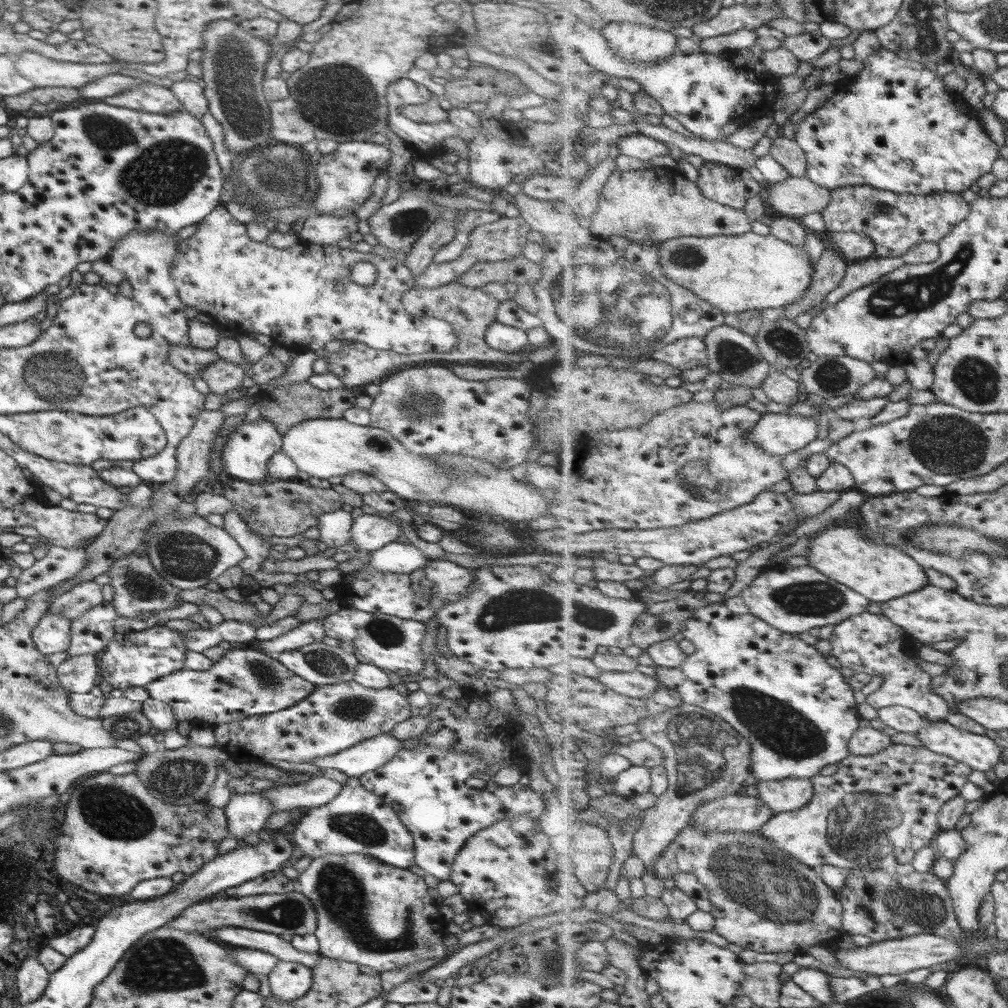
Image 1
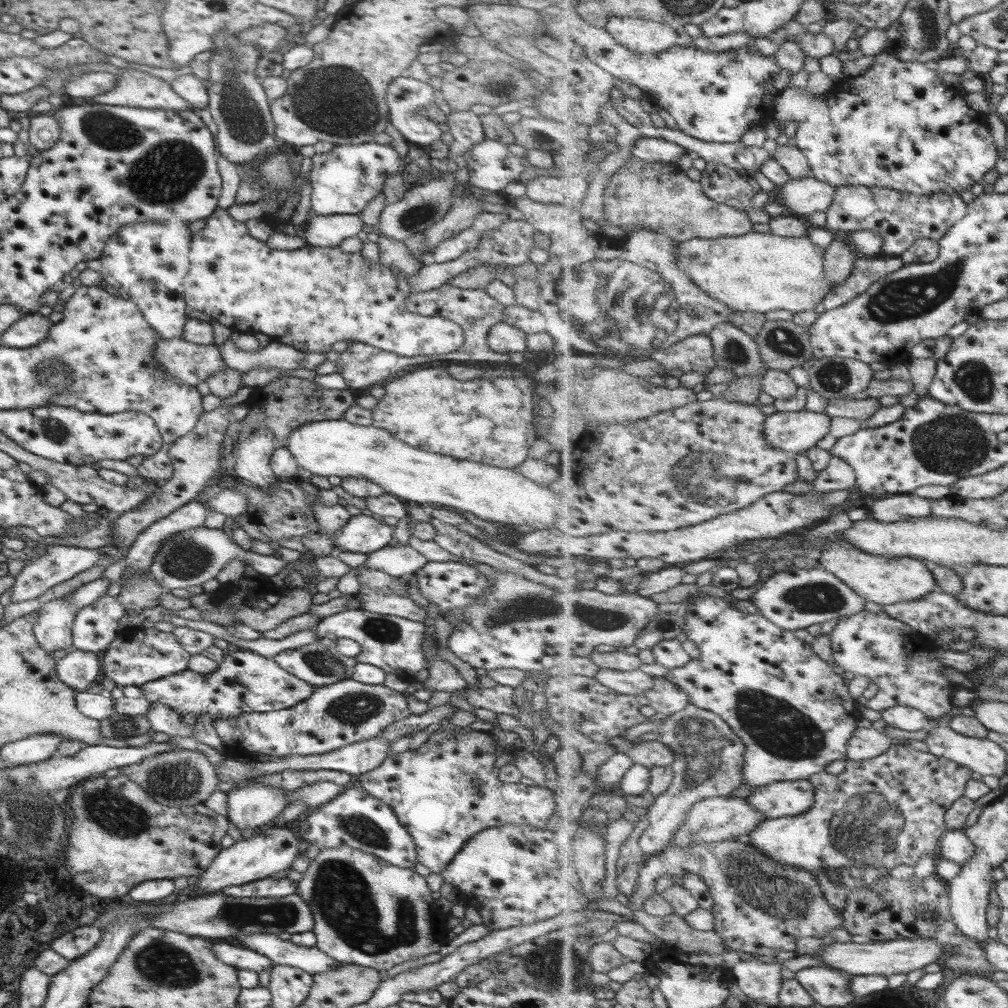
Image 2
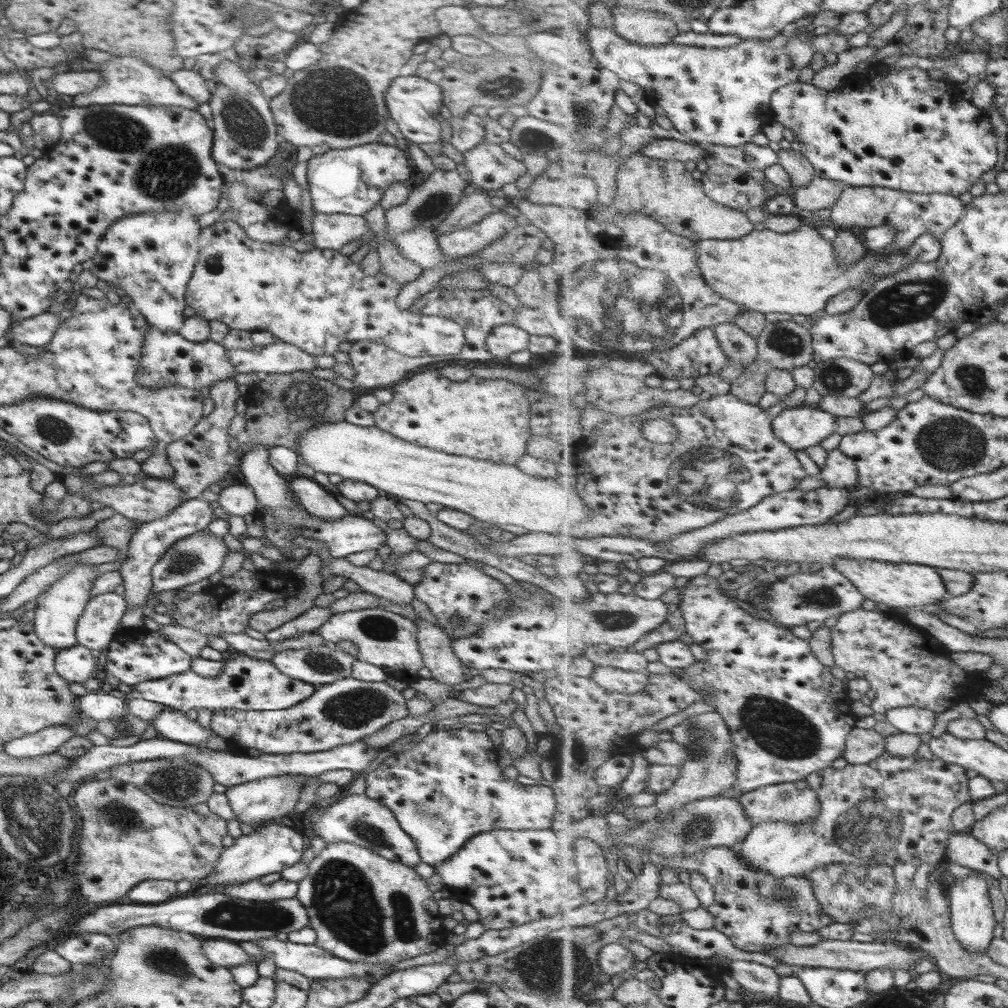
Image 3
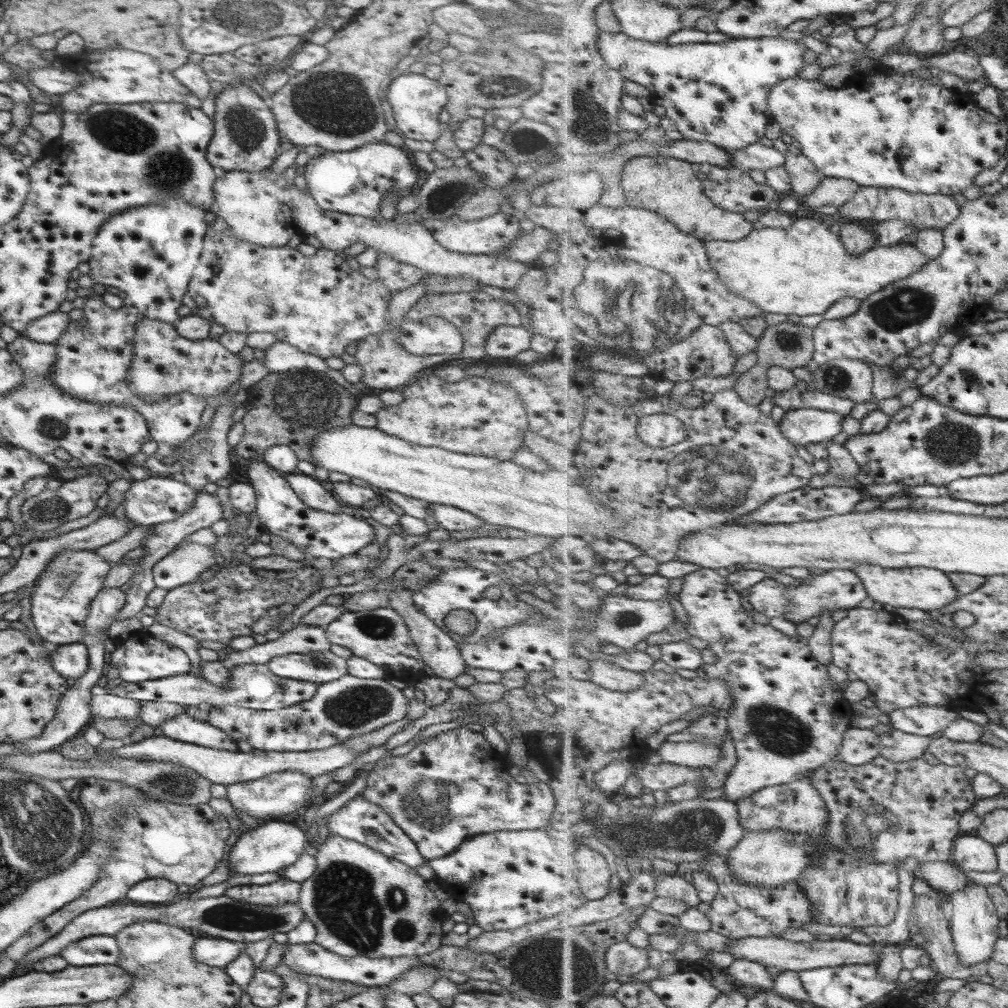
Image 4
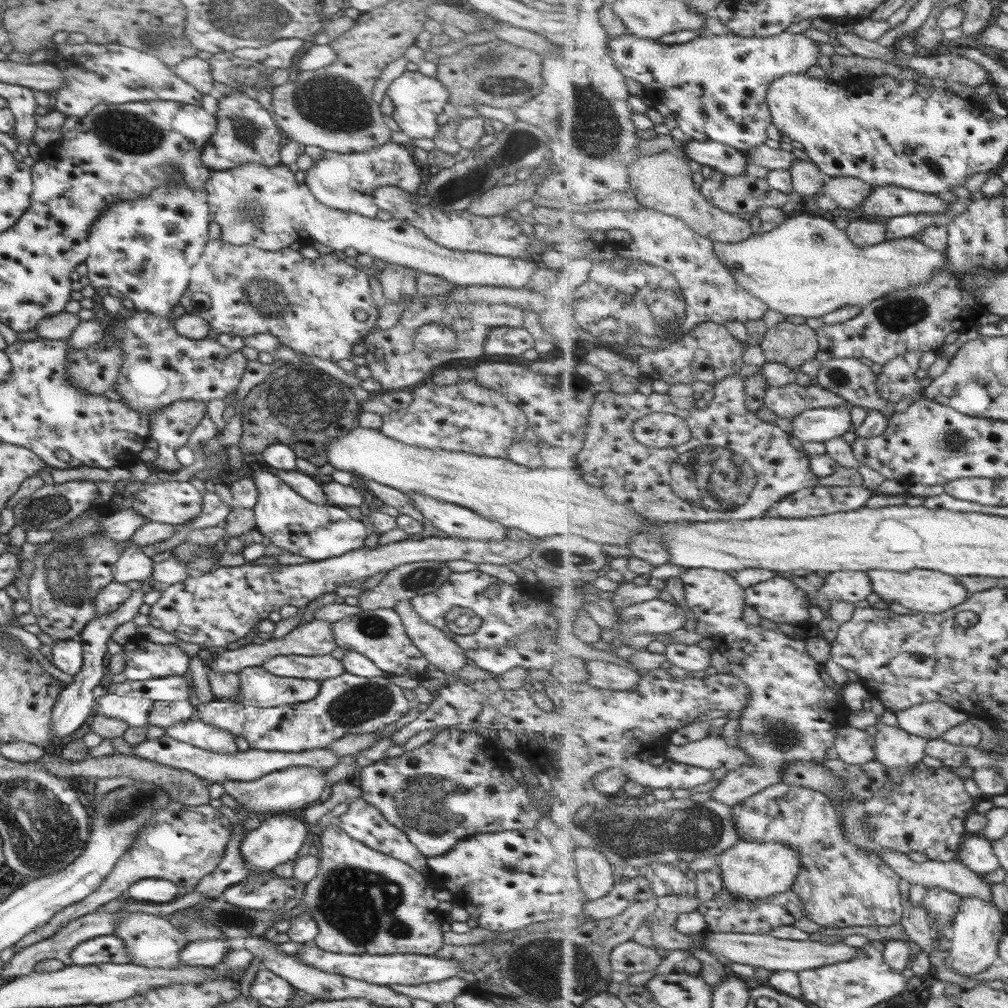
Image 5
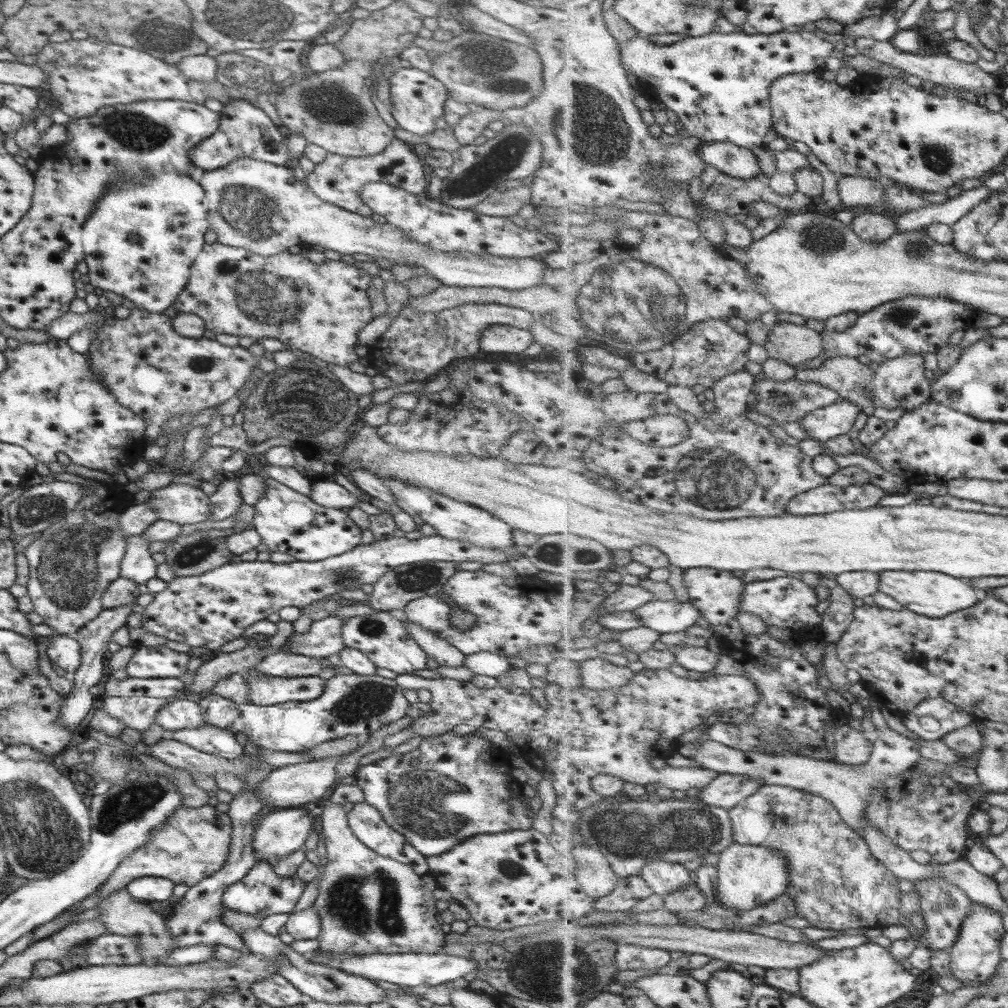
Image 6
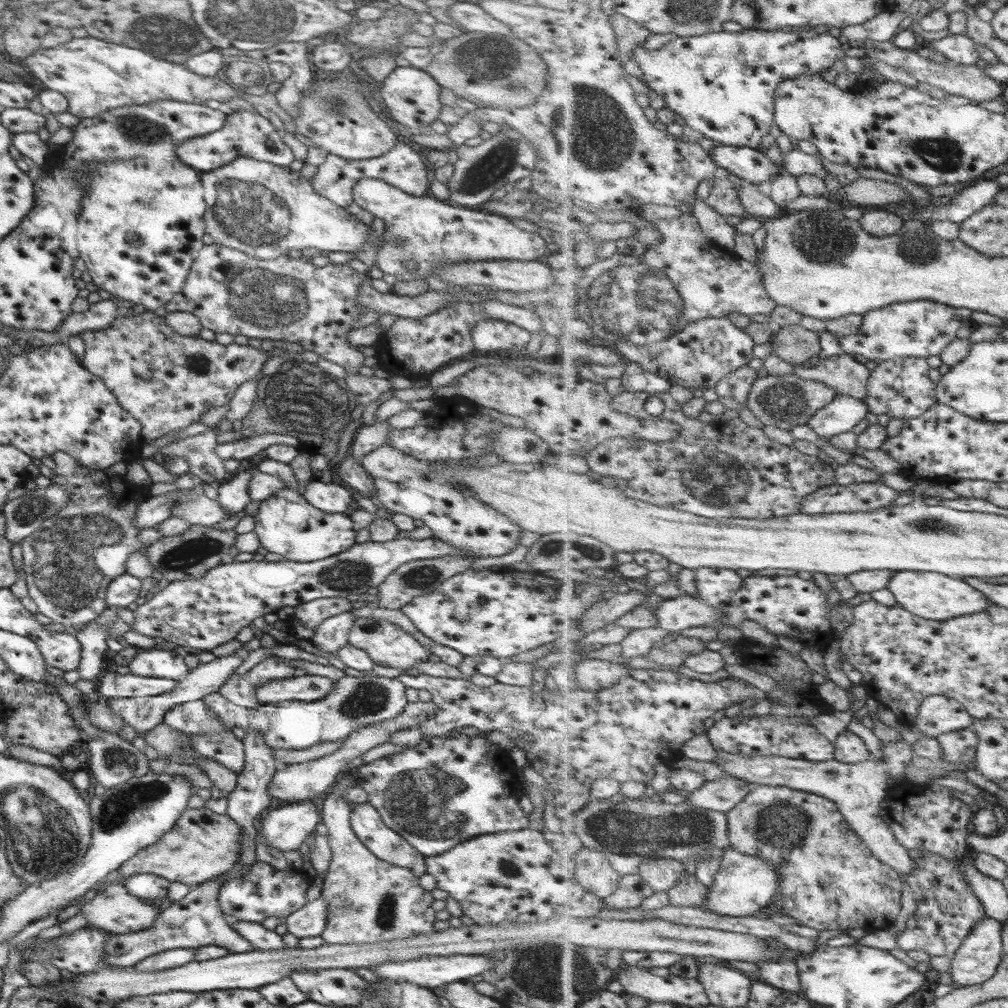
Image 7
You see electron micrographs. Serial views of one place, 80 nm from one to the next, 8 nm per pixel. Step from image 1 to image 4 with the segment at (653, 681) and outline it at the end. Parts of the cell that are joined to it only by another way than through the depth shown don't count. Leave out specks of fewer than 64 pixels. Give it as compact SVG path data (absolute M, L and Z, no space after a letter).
M591 659L590 680L603 688L629 692L641 688L645 682L644 673L627 670L618 664Z

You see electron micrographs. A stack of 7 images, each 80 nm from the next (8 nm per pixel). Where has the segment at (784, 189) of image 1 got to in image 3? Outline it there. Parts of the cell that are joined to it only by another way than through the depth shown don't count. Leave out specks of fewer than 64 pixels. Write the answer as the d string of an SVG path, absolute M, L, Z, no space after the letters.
M815 175L807 186L793 186L791 196L796 210L806 210L814 214L821 208L831 209L840 201L846 184L844 182Z

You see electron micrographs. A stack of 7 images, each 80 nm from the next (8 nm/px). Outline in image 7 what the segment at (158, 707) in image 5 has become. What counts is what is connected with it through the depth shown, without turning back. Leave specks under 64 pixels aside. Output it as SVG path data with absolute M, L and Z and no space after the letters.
M201 699L174 706L162 722L185 735L215 735L229 730Z

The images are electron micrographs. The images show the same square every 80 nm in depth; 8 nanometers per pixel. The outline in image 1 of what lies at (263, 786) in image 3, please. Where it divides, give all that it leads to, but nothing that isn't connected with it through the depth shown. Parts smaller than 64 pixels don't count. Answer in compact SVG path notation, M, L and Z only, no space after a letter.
M261 791L251 794L231 792L231 798L222 810L226 817L228 834L235 840L245 834L259 832L272 814L271 804L267 798L261 796Z

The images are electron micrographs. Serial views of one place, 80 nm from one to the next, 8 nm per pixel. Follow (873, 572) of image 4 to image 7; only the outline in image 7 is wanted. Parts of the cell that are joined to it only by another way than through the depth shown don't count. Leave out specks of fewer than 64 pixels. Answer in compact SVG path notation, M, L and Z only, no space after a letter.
M894 571L888 589L896 596L897 602L913 614L933 620L949 620L964 614L984 612L992 602L980 590L973 588L963 578L953 578L952 575L940 572Z

